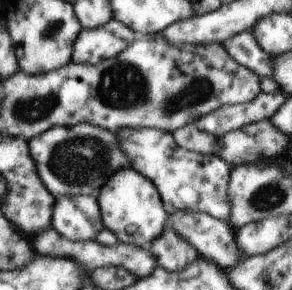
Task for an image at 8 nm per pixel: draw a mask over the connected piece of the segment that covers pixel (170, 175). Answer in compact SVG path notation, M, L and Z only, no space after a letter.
M125 127L116 131L116 133L119 133L119 145L127 156L128 165L139 171L156 186L168 211L190 210L228 221L231 205L228 199L227 187L232 167L227 161L224 161L218 155L202 155L184 149L174 141L173 134L156 128Z

